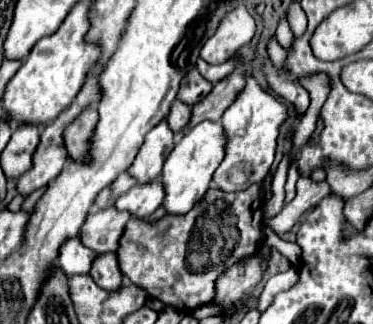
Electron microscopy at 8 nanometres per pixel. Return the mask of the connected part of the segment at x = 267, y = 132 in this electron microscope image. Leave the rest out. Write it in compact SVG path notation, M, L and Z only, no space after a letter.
M249 79L247 89L239 93L237 101L225 111L221 119L229 143L227 143L227 155L213 175L213 183L223 191L239 191L239 189L243 191L253 183L261 183L271 169L279 127L287 121L287 117L289 117L287 105L281 103L273 93L265 93L265 89L259 83L255 83L255 79Z

